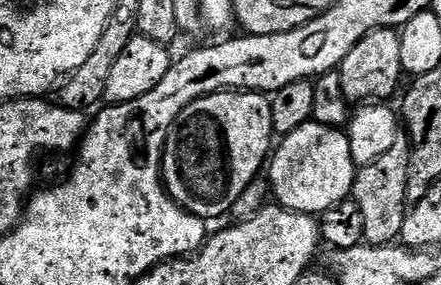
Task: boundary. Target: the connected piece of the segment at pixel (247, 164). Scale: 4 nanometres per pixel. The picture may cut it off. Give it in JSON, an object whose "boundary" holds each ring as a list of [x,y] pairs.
{"boundary":[[[222,92],[195,100],[179,112],[173,127],[169,129],[169,135],[165,137],[165,151],[161,153],[161,180],[165,184],[165,191],[177,205],[196,218],[212,220],[220,214],[228,215],[235,200],[239,200],[239,196],[243,196],[245,189],[262,173],[270,157],[273,141],[275,135],[271,124],[271,104],[266,95],[256,92]]]}

